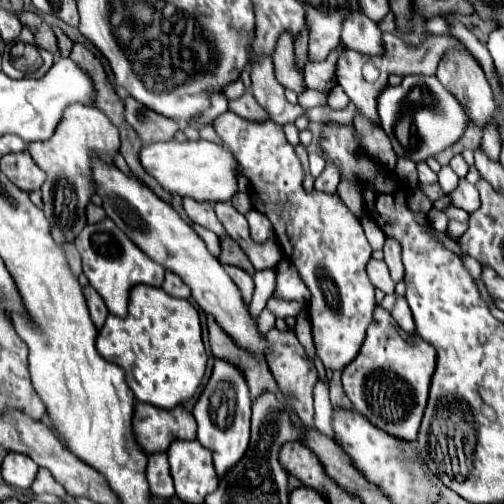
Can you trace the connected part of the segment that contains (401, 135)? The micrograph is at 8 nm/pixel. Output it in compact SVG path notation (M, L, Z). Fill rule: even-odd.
M406 76L400 86L388 86L378 98L378 114L394 152L414 162L424 162L456 144L470 122L466 106L460 104L436 76Z

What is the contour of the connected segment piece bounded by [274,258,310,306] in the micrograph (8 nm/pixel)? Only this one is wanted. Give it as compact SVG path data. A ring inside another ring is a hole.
M286 258L278 264L278 278L276 278L274 294L284 300L298 300L304 306L310 302L310 290L306 288L302 278L298 278L294 266L290 266Z

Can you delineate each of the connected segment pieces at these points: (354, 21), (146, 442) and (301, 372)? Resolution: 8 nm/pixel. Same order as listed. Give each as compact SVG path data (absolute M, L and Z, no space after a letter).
M354 14L354 18L346 18L342 26L342 42L350 50L356 50L366 56L384 56L382 32L364 14Z
M138 402L132 418L134 438L146 454L166 452L172 440L194 440L196 422L182 406L162 410L152 404Z
M276 326L266 334L268 342L270 342L270 354L268 354L268 366L280 386L280 390L284 392L284 396L288 396L288 406L294 408L294 412L298 416L302 416L302 422L306 422L306 426L314 424L314 406L312 406L312 390L314 384L318 382L318 372L314 368L314 364L308 360L308 354L304 350L304 346L298 342L294 330L278 330Z

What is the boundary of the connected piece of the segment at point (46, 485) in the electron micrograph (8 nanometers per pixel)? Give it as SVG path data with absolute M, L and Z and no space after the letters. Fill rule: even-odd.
M40 468L36 474L36 480L32 484L34 494L54 494L54 478L46 468Z

